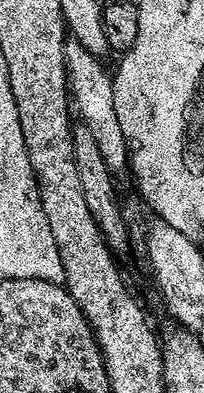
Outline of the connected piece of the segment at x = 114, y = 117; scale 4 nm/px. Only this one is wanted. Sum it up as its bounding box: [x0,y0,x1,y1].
[64,38,130,170]

